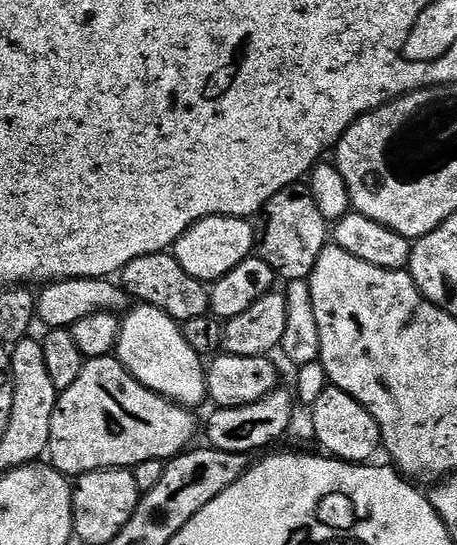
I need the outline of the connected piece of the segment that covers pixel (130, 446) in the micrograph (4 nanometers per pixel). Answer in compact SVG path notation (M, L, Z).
M107 356L102 358L90 358L83 363L78 378L74 380L74 384L65 390L59 391L56 399L56 407L54 408L54 416L50 420L50 440L46 451L47 461L59 474L65 476L79 476L81 474L89 474L95 470L123 470L125 468L135 468L140 466L146 460L171 460L177 454L183 454L193 445L192 437L196 434L196 418L191 409L186 406L179 406L177 402L170 402L167 398L163 398L161 394L156 394L150 388L146 388L139 380L136 379L130 371L120 363L120 359L115 356Z

